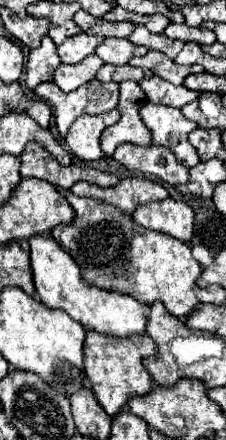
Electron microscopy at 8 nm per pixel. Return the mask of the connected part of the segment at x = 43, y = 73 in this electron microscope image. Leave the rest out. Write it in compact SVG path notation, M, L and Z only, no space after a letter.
M50 36L42 38L40 48L30 50L26 62L26 86L34 90L40 82L48 82L54 76L54 70L60 66L56 44Z

